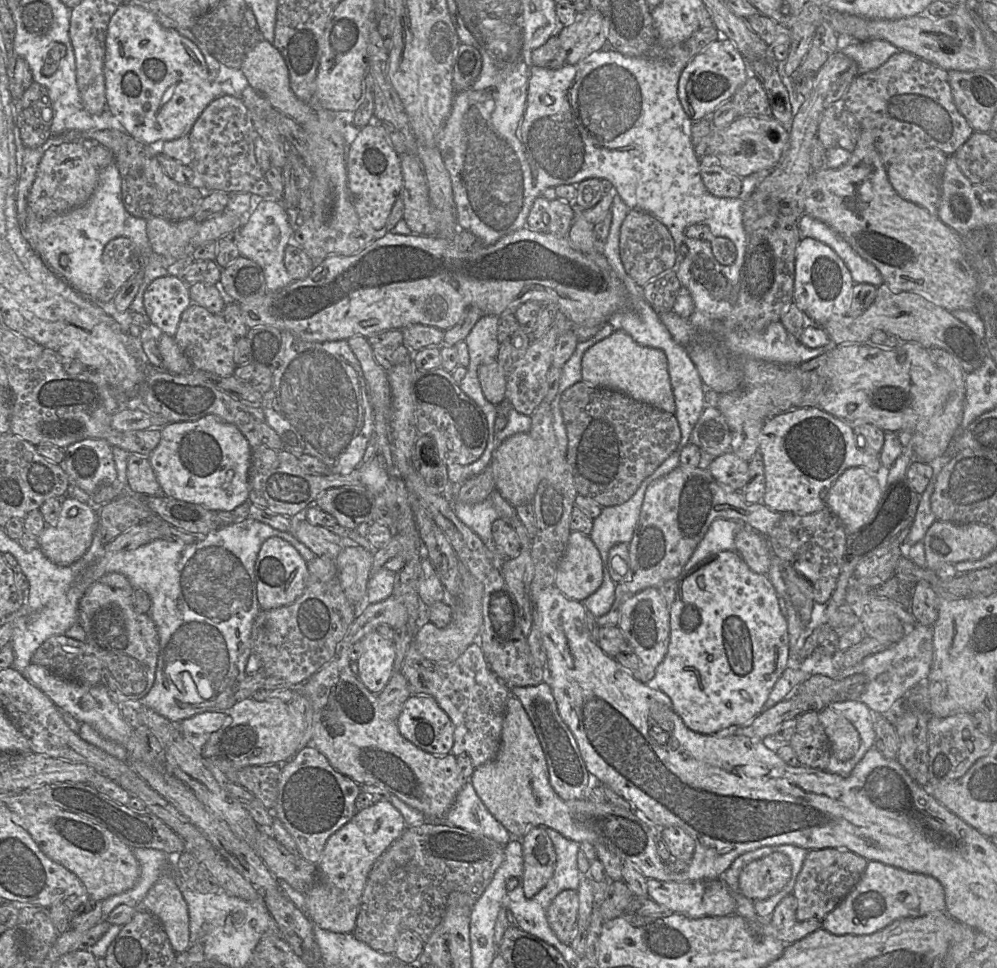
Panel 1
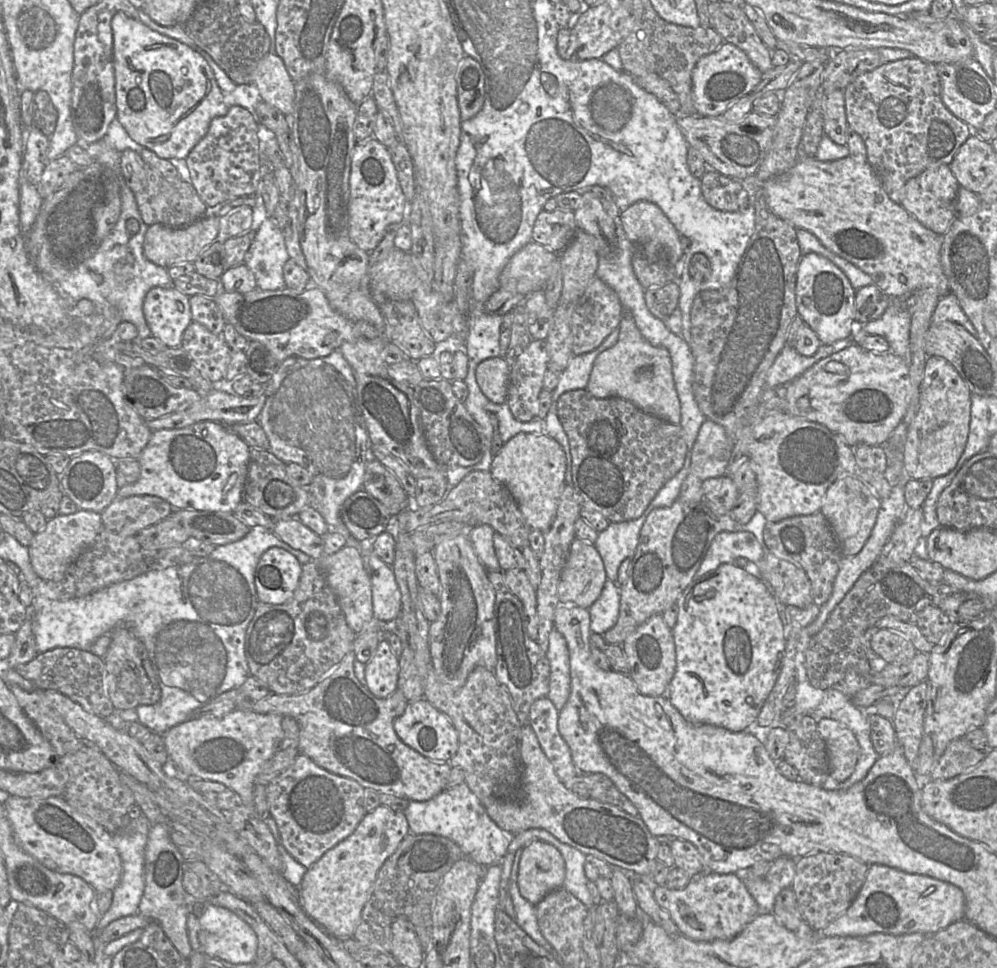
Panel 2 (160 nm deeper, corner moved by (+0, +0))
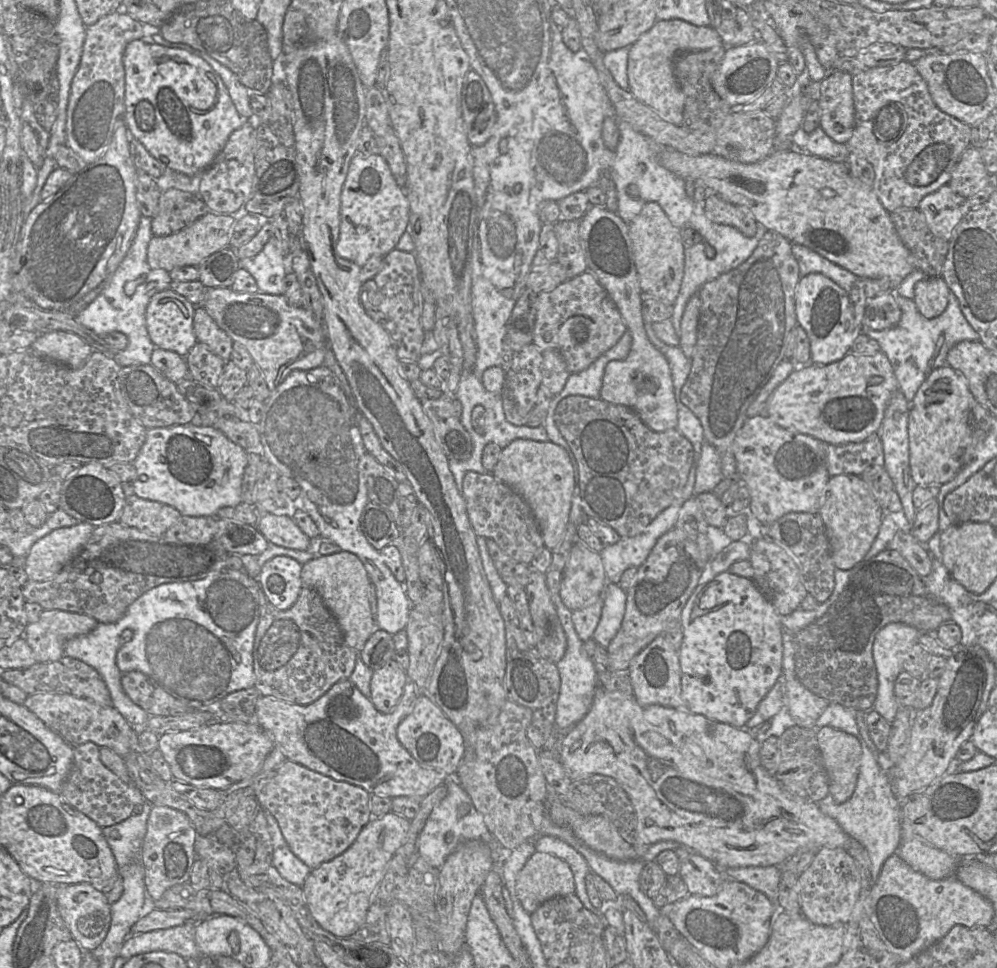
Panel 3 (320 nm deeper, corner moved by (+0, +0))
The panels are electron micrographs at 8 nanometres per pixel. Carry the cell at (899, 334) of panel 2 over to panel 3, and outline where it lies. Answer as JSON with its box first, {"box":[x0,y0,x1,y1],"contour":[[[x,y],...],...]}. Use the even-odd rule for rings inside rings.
{"box":[862,290,980,404],"contour":[[[892,290],[892,295],[901,309],[899,323],[885,330],[862,329],[862,333],[878,342],[881,351],[892,365],[899,389],[907,402],[912,404],[919,387],[928,374],[935,368],[947,365],[946,358],[949,350],[964,340],[980,341],[980,336],[966,320],[956,296],[951,291],[946,309],[933,319],[922,316],[913,299],[901,296],[897,290]]]}

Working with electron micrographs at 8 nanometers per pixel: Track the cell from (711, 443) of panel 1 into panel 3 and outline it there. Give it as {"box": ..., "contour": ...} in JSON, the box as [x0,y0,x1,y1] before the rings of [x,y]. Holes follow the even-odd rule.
{"box":[695,441,722,495],"contour":[[[704,441],[696,469],[695,495],[713,491],[722,478],[720,456],[713,445]]]}

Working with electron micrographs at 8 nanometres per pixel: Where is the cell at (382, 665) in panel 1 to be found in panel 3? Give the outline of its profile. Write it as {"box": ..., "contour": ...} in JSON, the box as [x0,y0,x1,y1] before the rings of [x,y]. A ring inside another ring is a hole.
{"box":[370,659,408,713],"contour":[[[394,659],[373,672],[370,700],[381,713],[390,713],[400,701],[408,676]]]}

